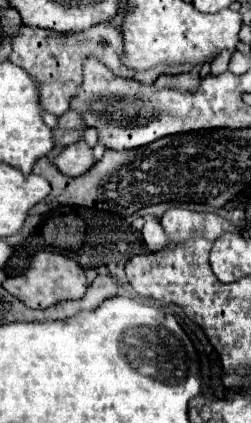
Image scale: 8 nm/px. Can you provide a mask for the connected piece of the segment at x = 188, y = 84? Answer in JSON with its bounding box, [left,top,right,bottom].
[155,73,200,91]

